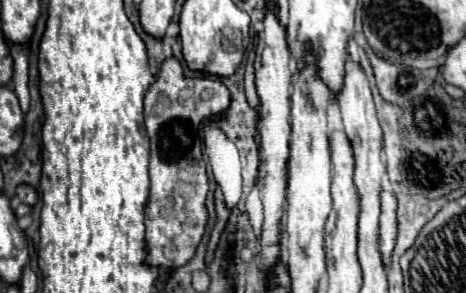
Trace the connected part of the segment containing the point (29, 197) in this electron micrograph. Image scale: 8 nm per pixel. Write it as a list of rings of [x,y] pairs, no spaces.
[[[20,186],[18,188],[18,192],[16,192],[16,196],[18,196],[18,200],[20,202],[24,202],[24,204],[28,204],[28,206],[34,206],[34,202],[36,202],[36,190],[32,188],[32,186]]]

